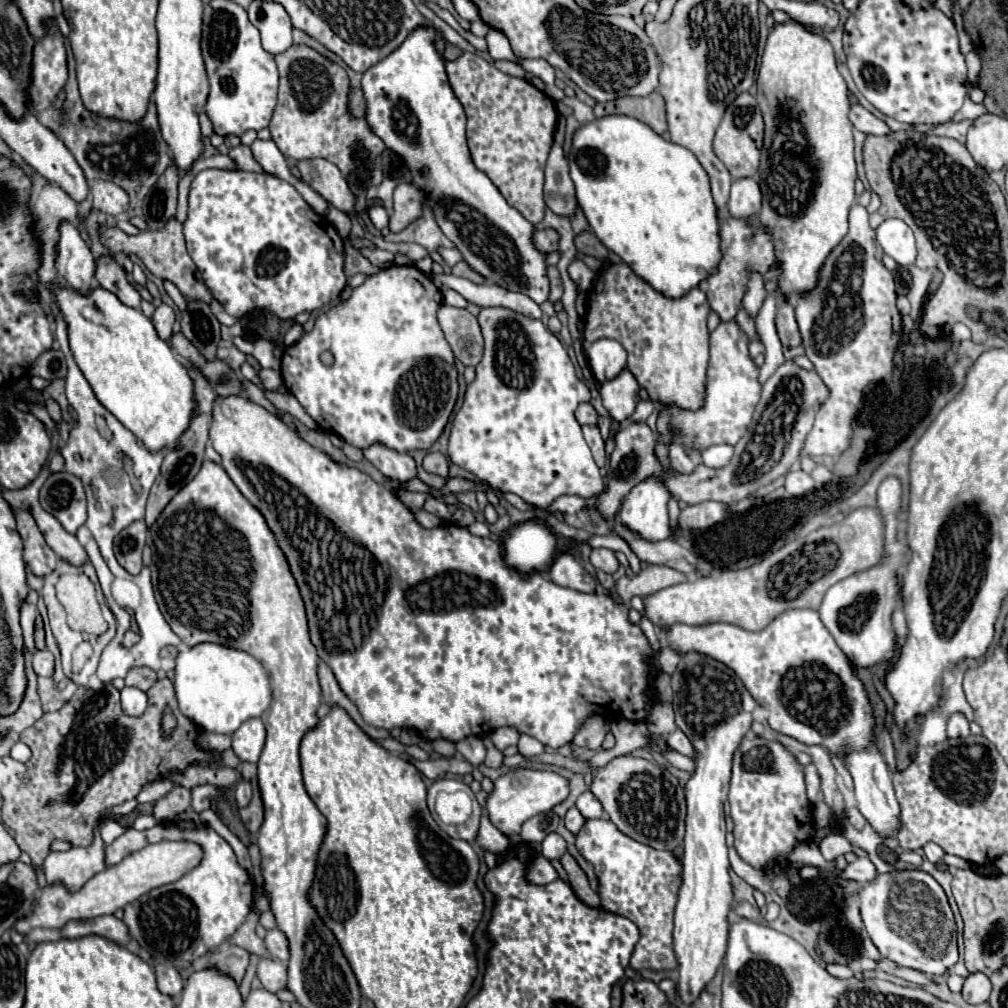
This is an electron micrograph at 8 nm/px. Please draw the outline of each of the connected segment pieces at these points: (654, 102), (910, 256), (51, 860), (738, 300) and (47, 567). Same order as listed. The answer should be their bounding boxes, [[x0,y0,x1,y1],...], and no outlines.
[[594,91,668,135],[876,219,916,267],[44,835,104,889],[706,217,774,321],[16,511,58,577]]

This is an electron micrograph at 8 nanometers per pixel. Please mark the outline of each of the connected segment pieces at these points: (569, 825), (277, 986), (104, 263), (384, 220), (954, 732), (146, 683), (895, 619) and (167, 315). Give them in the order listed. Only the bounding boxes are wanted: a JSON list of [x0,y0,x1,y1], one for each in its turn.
[[564,807,586,835],[258,959,288,993],[96,255,140,309],[368,205,388,229],[948,713,970,737],[126,667,156,691],[892,607,908,637],[152,303,176,341]]

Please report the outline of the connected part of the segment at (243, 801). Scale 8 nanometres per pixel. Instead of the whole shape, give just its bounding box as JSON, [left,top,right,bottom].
[234,781,252,807]

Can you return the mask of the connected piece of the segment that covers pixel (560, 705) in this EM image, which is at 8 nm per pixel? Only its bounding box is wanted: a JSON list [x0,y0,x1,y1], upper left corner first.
[210,395,662,749]

